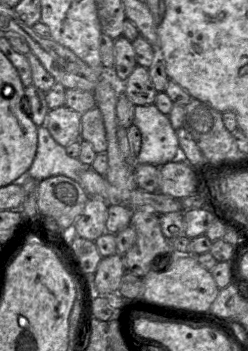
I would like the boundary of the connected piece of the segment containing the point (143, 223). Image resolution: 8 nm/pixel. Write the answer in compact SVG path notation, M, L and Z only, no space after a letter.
M133 210L131 226L136 231L135 244L123 255L126 272L143 278L160 254L172 252L169 240L163 235L160 215L152 211Z

